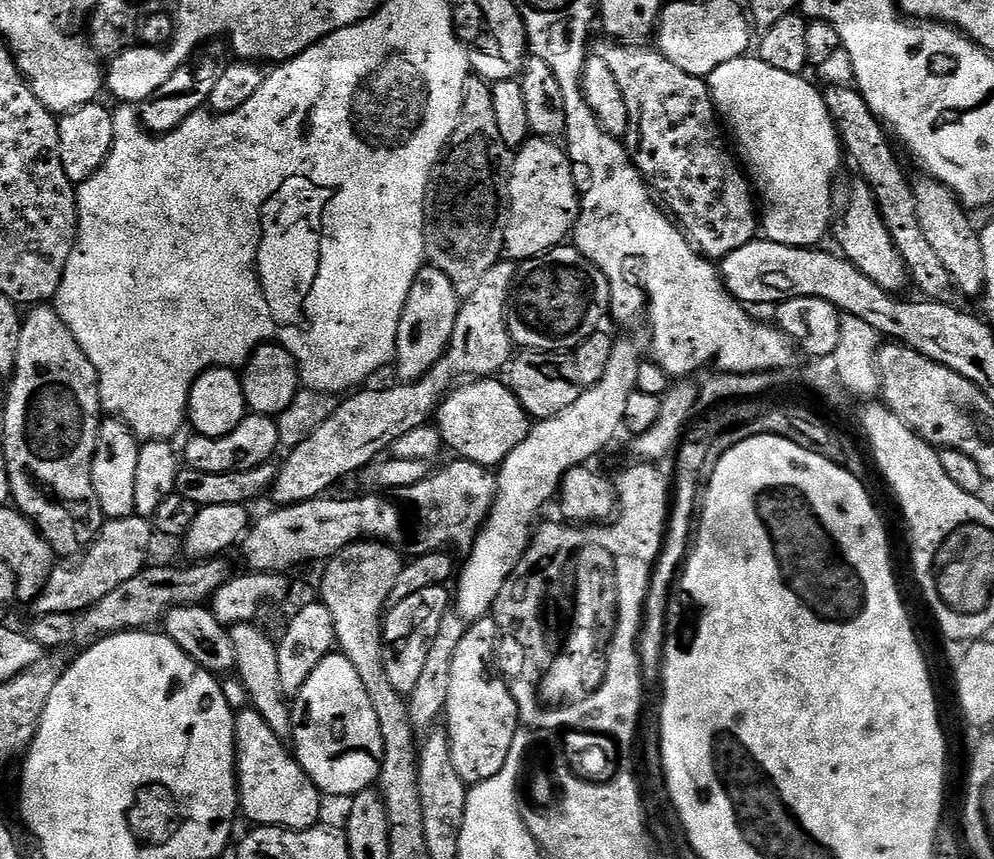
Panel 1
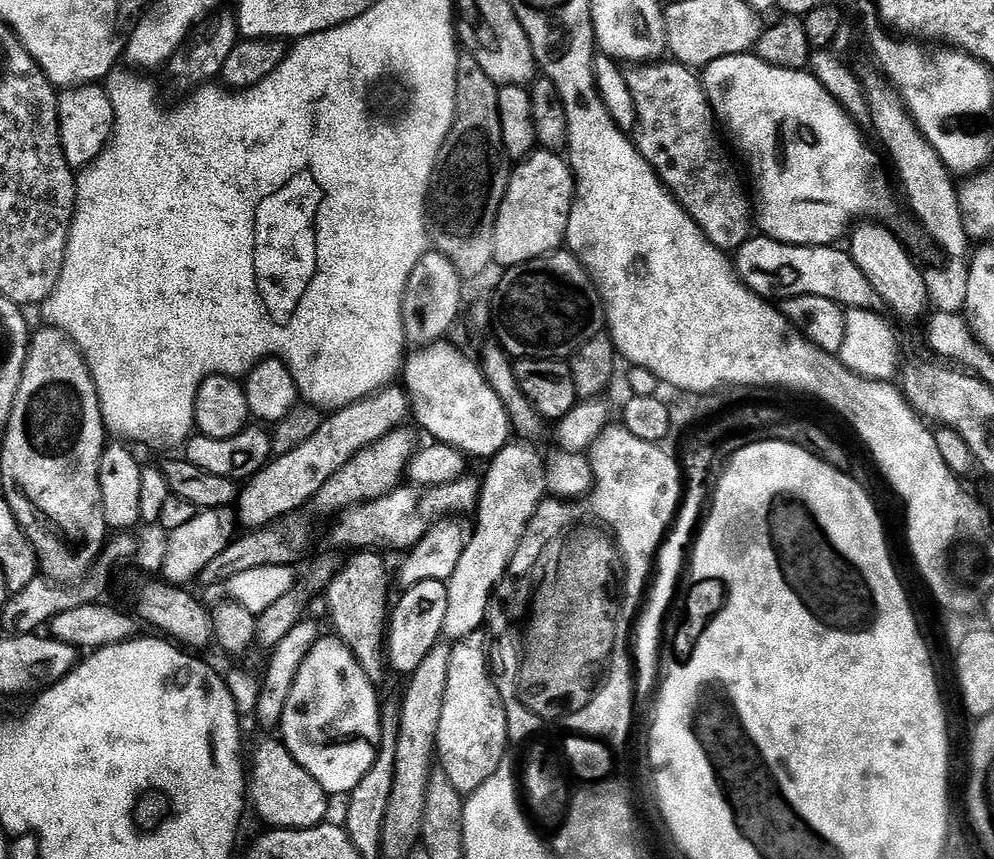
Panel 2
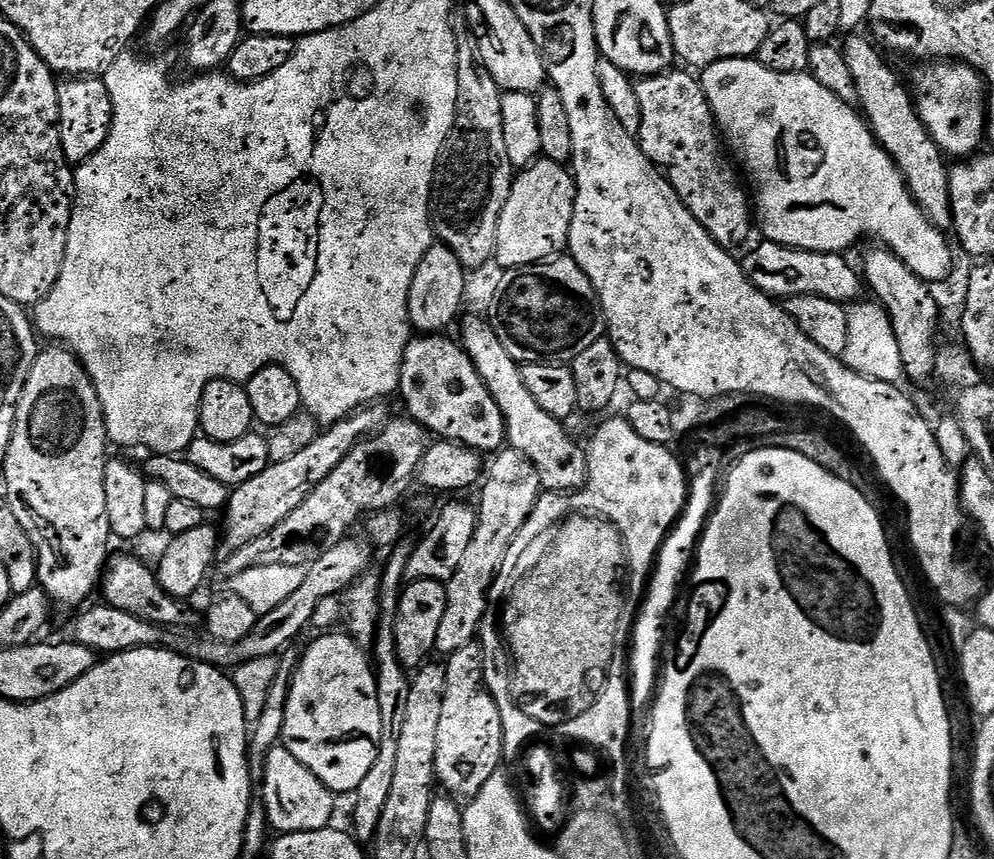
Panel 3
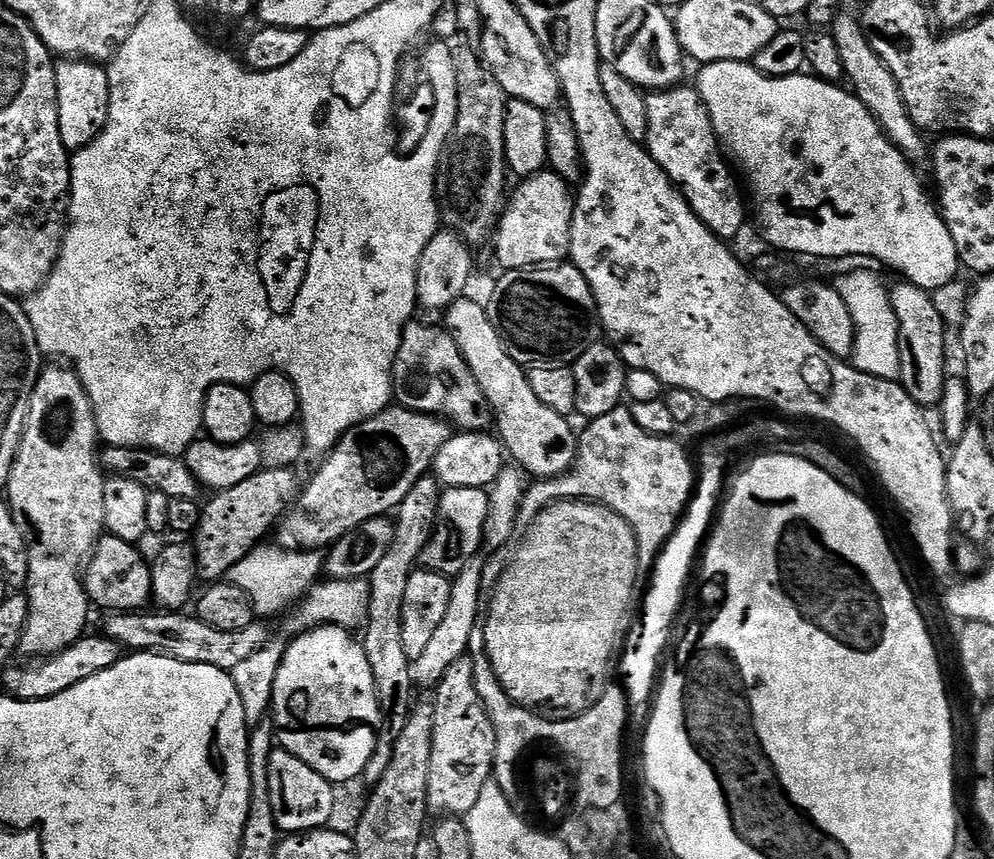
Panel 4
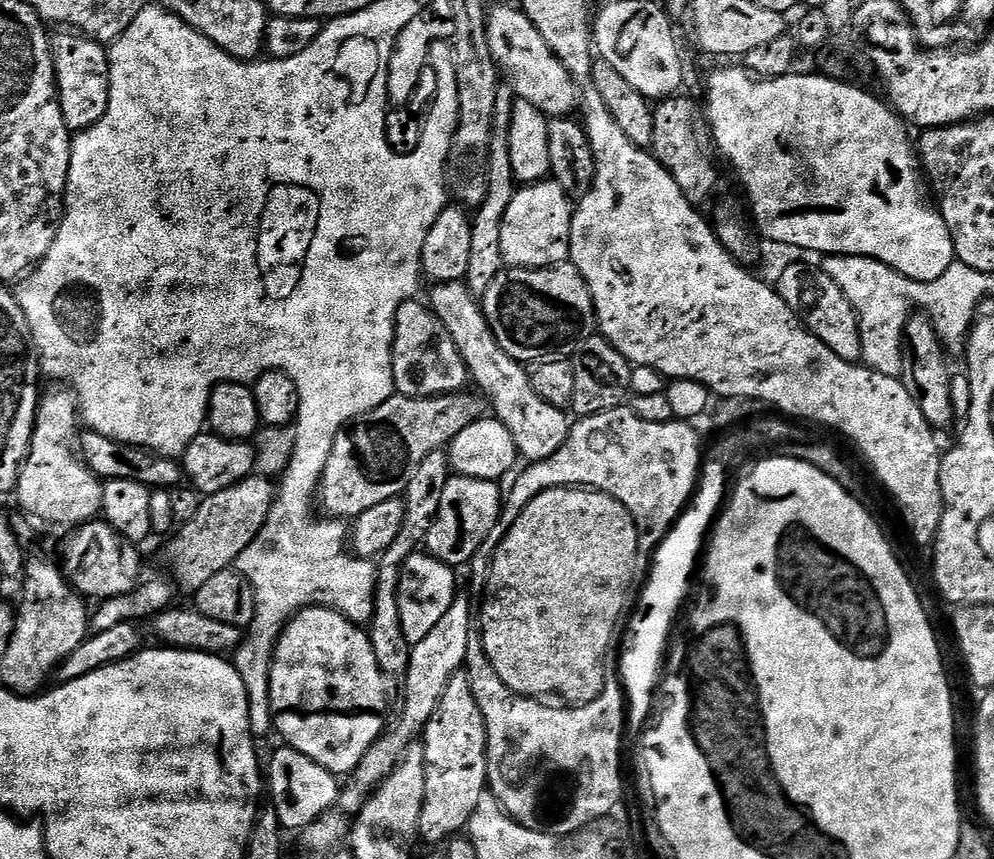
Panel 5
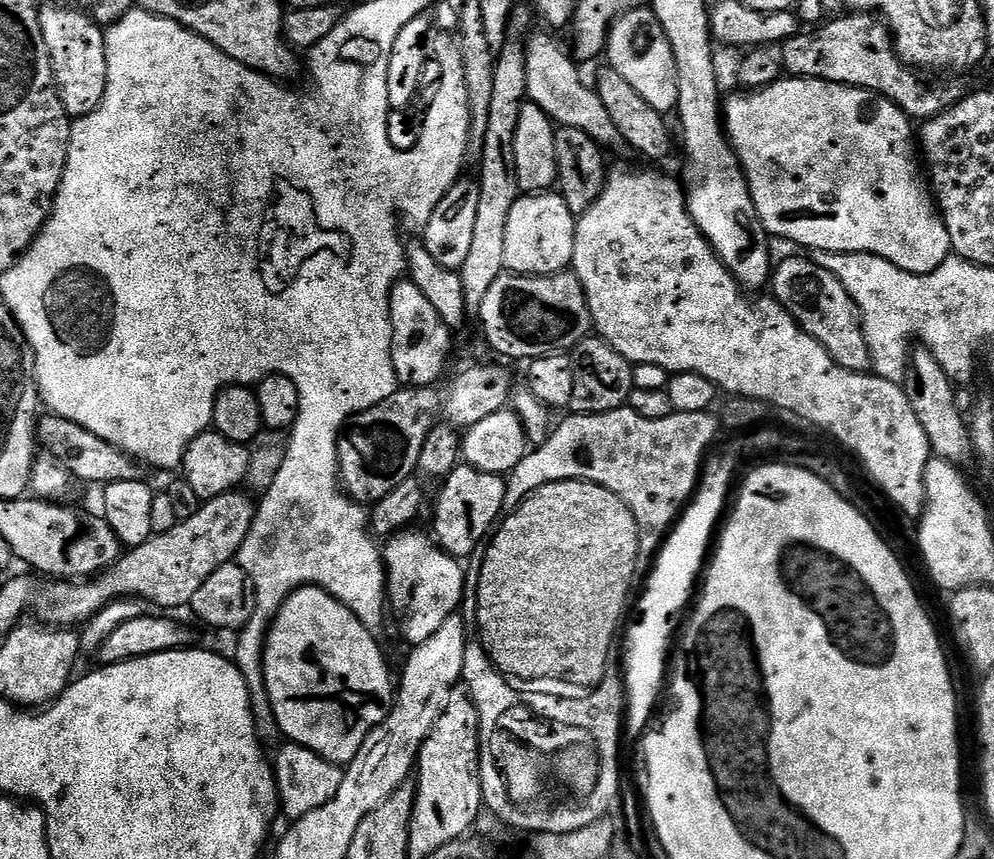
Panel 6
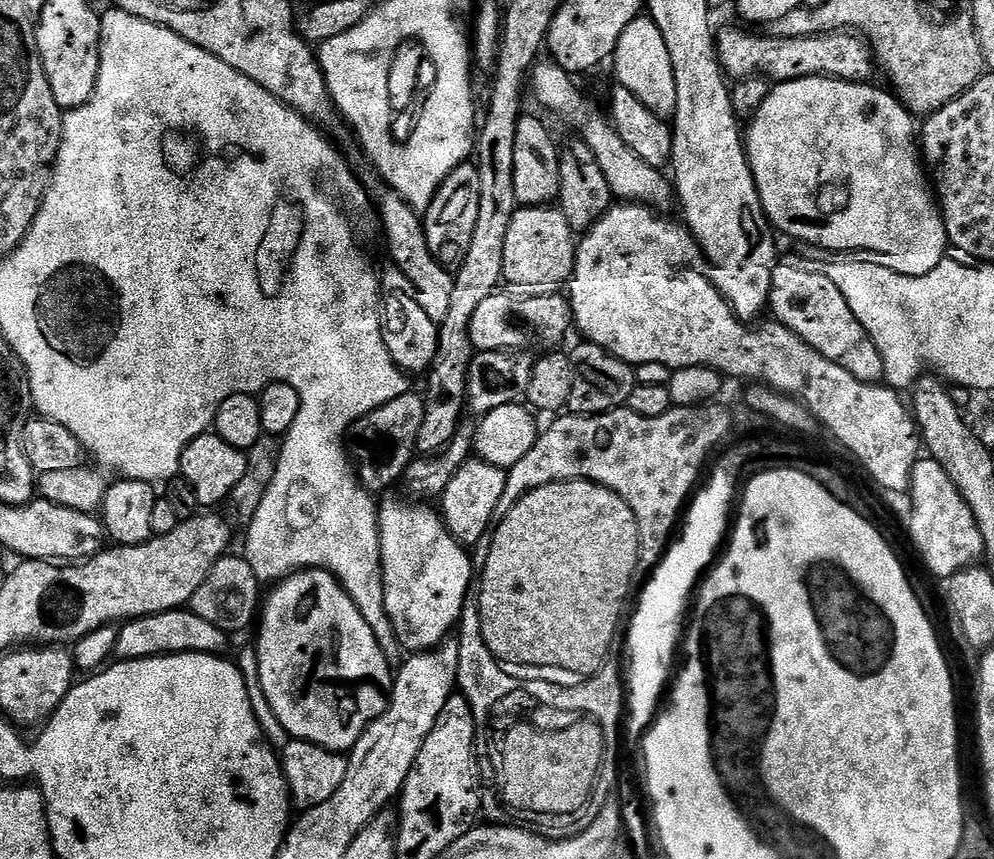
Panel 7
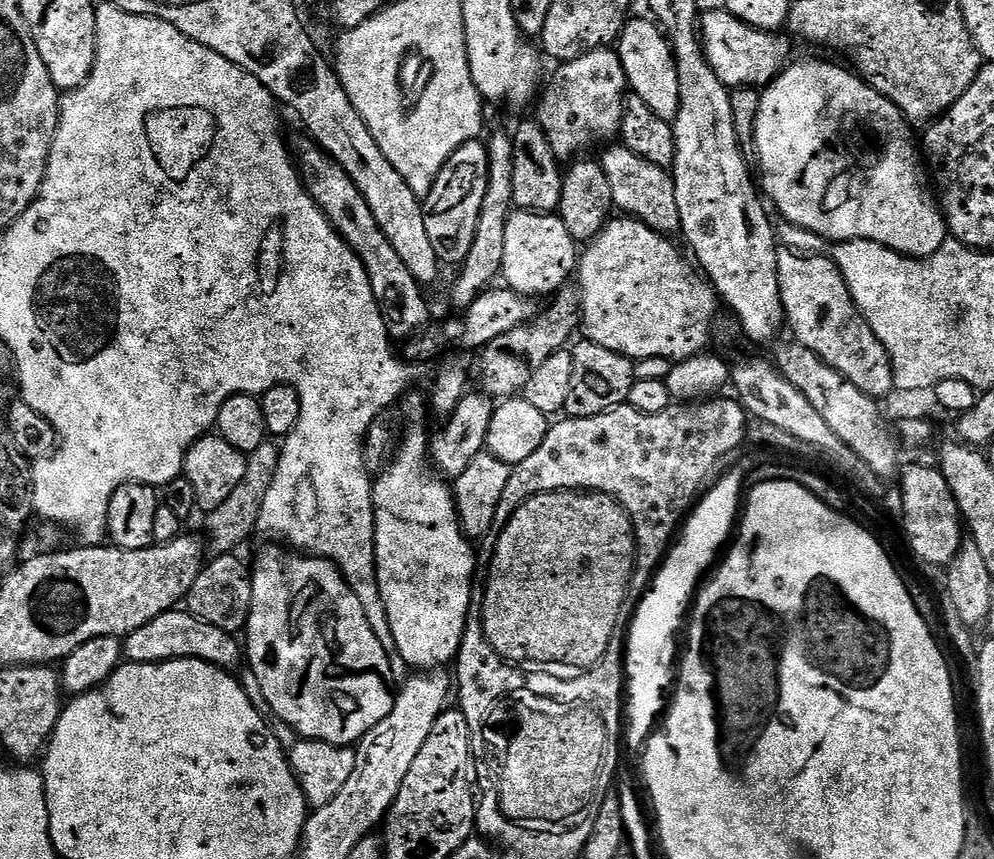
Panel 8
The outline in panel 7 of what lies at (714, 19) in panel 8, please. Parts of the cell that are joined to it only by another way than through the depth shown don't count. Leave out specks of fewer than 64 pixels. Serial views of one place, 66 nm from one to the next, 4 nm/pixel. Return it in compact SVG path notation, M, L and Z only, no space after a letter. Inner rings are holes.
M728 28L716 36L716 56L720 60L721 68L729 77L767 76L769 81L776 84L784 84L787 80L801 80L807 76L828 76L831 80L850 80L866 84L873 79L871 76L877 75L878 72L876 58L867 40L851 30L820 32L817 36L806 38L782 38L771 34L755 36L752 32L738 32L734 28Z

